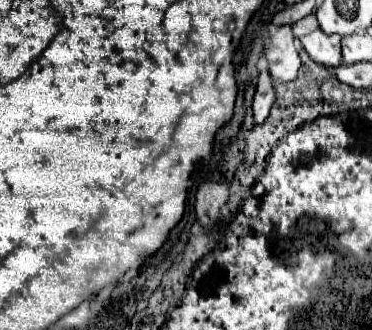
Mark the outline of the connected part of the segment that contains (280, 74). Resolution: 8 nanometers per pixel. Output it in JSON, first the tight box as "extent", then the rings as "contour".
{"extent":[265,24,301,82],"contour":[[[285,24],[277,28],[275,36],[271,38],[271,46],[265,50],[265,56],[269,60],[269,72],[279,82],[297,78],[301,60],[299,60],[299,52],[295,50],[293,42],[295,42],[293,28]]]}

